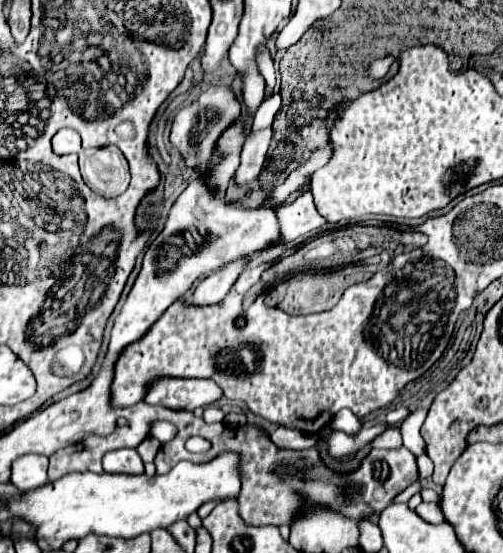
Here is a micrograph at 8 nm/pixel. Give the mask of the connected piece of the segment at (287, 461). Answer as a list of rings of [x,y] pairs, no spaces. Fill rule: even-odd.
[[[165,408],[165,420],[173,422],[179,432],[171,442],[163,444],[157,453],[154,459],[156,473],[160,475],[168,473],[181,460],[209,462],[217,458],[221,452],[239,454],[239,466],[243,462],[249,466],[249,472],[245,464],[239,468],[243,496],[245,496],[245,510],[241,510],[239,514],[243,516],[243,520],[255,526],[291,524],[291,516],[295,516],[295,508],[299,508],[299,498],[295,496],[297,490],[303,492],[303,500],[315,500],[315,504],[327,504],[327,508],[335,508],[345,516],[359,520],[359,518],[367,518],[369,514],[379,514],[383,508],[391,504],[391,500],[401,490],[405,490],[407,486],[419,480],[415,456],[403,446],[393,450],[371,450],[357,472],[343,476],[325,468],[315,448],[303,452],[277,448],[267,434],[261,434],[251,426],[241,426],[241,440],[239,440],[239,434],[235,434],[235,430],[227,428],[225,424],[207,424],[203,418],[197,418],[193,412],[183,412],[183,410],[167,412]],[[191,436],[207,438],[211,442],[211,450],[205,454],[187,452],[185,442]],[[255,460],[271,460],[271,466],[253,466],[251,470],[251,462]]]

